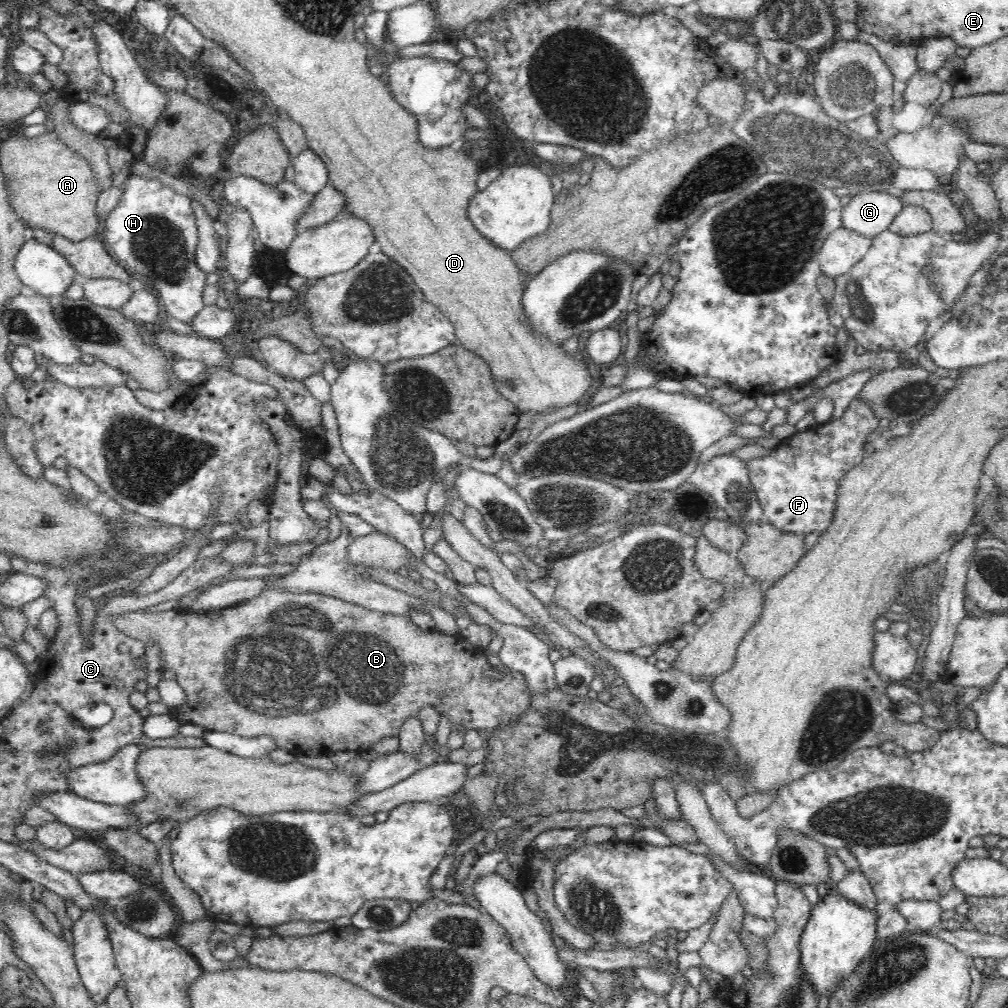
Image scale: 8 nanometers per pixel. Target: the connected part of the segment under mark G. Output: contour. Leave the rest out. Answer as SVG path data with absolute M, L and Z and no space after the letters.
M855 191L849 204L843 207L841 226L873 239L889 228L902 208L902 200L887 192Z

